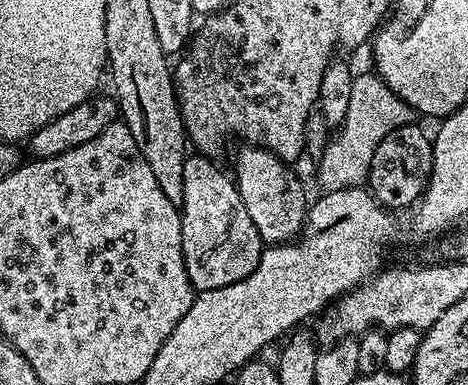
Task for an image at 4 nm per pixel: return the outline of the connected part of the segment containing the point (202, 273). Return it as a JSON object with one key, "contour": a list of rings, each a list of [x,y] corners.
{"contour":[[[192,155],[185,160],[182,171],[182,203],[178,206],[182,227],[182,255],[186,263],[186,275],[190,275],[190,283],[196,291],[226,287],[246,279],[246,275],[258,267],[258,259],[266,248],[258,235],[258,227],[254,227],[250,214],[246,212],[246,203],[242,203],[242,195],[235,180],[229,174],[227,177],[216,164],[213,158]]]}

